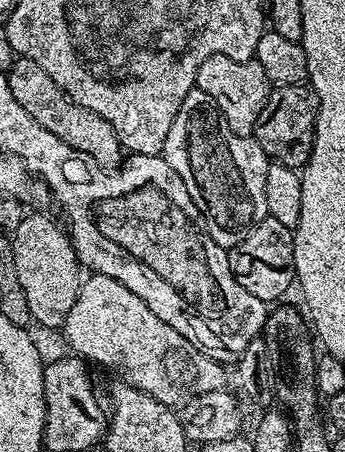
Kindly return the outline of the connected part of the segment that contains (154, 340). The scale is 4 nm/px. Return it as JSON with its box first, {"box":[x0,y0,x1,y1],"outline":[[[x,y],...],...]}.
{"box":[61,273,224,409],"outline":[[[91,273],[82,280],[79,296],[73,309],[69,309],[69,317],[63,322],[61,334],[67,338],[68,345],[75,350],[72,352],[78,358],[92,364],[100,363],[103,367],[120,367],[127,378],[124,380],[130,386],[149,393],[149,397],[161,401],[166,407],[175,409],[186,404],[188,399],[196,399],[198,395],[224,390],[222,365],[210,359],[205,352],[198,351],[179,332],[180,328],[176,324],[163,321],[160,315],[149,309],[149,305],[145,305],[145,301],[141,301],[141,297],[137,297],[137,293],[125,289],[121,281]]]}

